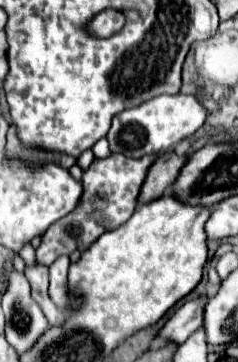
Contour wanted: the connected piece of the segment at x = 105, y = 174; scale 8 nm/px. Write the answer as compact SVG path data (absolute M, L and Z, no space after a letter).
M112 154L102 160L94 160L92 166L82 176L84 194L80 198L80 206L72 210L72 214L54 222L42 236L40 246L36 248L36 256L42 264L50 266L58 256L70 256L74 250L86 250L100 234L106 230L118 228L124 224L136 210L138 192L146 178L146 172L156 156L142 156L142 158L126 158L124 154Z

